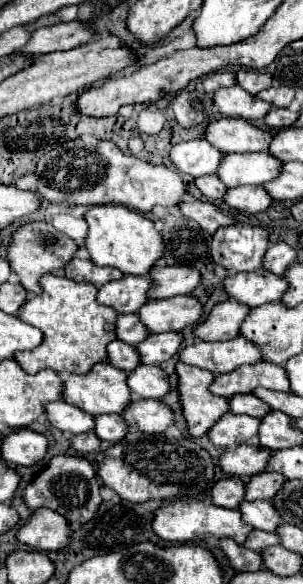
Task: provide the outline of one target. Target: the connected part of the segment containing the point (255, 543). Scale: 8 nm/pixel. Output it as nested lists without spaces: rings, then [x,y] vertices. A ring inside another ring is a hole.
[[[254,530],[254,532],[248,536],[248,540],[244,542],[246,548],[258,550],[258,552],[262,552],[262,548],[276,546],[276,544],[280,544],[278,534],[276,534],[276,532],[262,532],[262,530]]]

